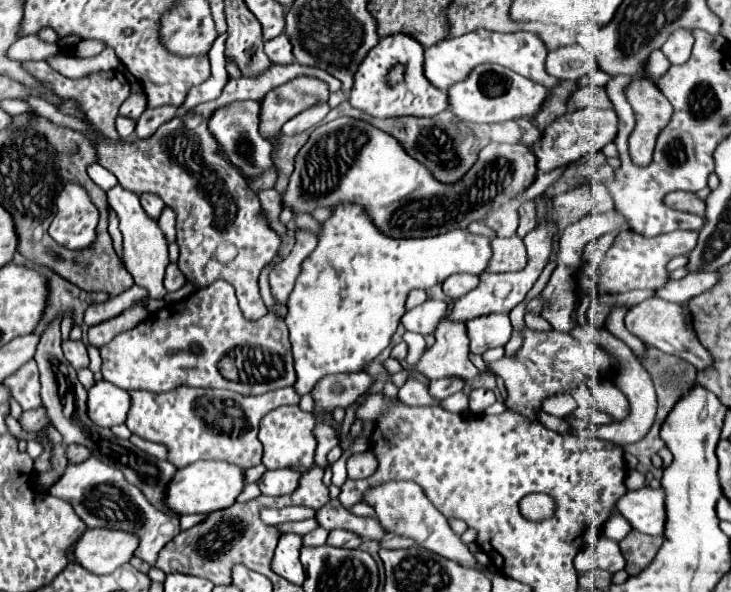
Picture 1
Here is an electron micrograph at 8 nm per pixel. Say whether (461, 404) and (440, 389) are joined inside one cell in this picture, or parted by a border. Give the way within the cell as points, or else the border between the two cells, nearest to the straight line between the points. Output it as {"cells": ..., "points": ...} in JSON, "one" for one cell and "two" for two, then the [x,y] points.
{"cells":"two","points":[[439,402],[451,395],[454,395],[455,393],[458,393],[459,391],[463,391]]}

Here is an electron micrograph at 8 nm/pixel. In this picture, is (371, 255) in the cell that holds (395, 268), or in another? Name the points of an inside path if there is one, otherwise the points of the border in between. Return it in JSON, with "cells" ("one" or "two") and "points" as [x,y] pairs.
{"cells":"one","points":[[381,262]]}

